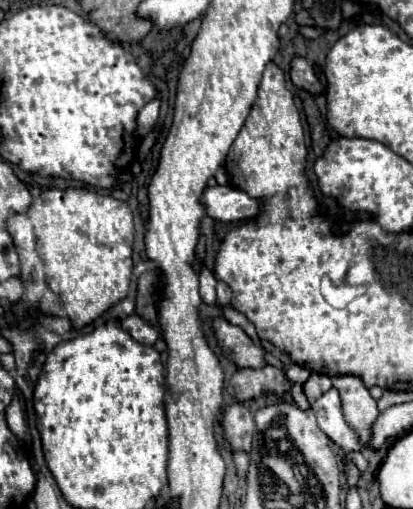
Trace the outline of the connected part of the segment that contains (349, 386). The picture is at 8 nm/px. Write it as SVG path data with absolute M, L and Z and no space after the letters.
M332 377L332 383L336 389L340 389L346 423L354 429L360 443L368 445L372 437L372 427L380 415L376 399L368 393L358 377Z

